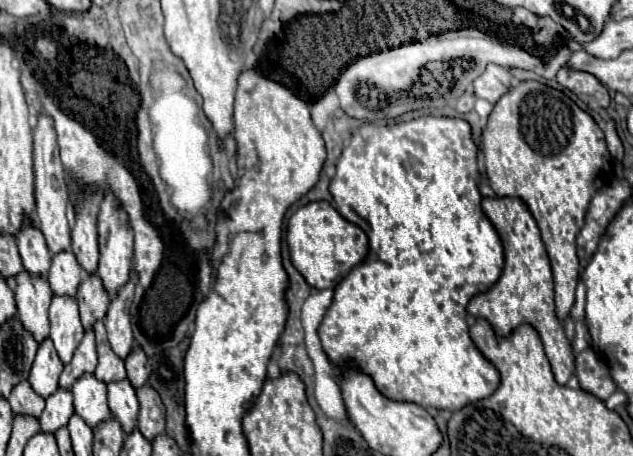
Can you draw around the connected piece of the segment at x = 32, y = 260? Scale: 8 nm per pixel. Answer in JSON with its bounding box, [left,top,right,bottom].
[16,218,50,274]

